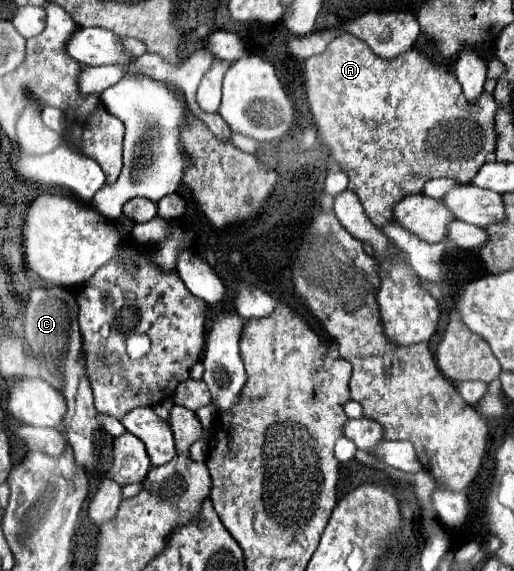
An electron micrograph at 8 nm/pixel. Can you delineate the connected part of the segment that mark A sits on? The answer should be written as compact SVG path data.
M344 32L334 38L322 54L304 62L304 76L308 108L322 144L330 150L334 162L348 174L348 188L358 194L374 226L388 222L388 210L406 194L418 194L432 178L450 176L452 180L470 184L484 166L486 156L496 148L494 118L498 104L494 96L480 94L474 102L468 102L450 66L430 60L416 48L392 60L382 60L364 40Z

